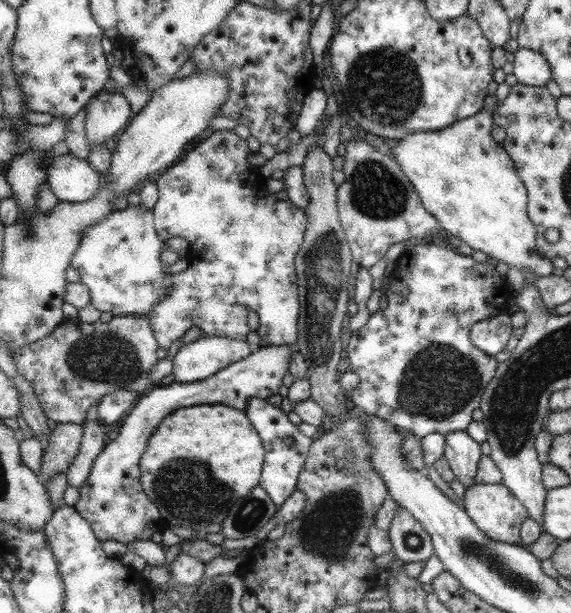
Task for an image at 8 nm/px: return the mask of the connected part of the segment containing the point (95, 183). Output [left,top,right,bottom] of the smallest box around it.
[46,153,101,203]

